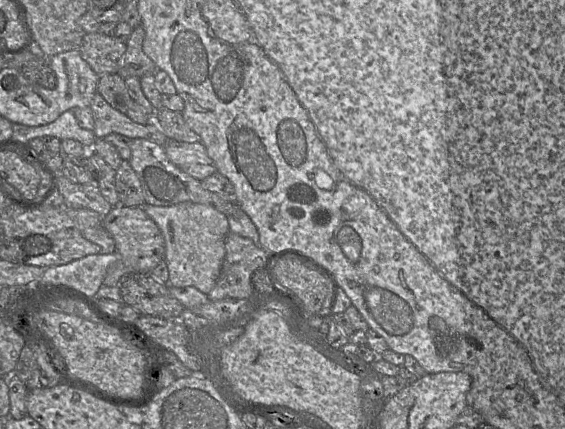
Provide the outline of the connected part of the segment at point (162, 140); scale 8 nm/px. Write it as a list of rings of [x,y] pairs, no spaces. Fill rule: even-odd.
[[[98,92],[95,93],[90,108],[94,118],[93,133],[96,138],[117,133],[130,139],[147,139],[163,147],[168,141],[166,134],[155,122],[139,124],[132,121],[126,114],[112,108]]]

